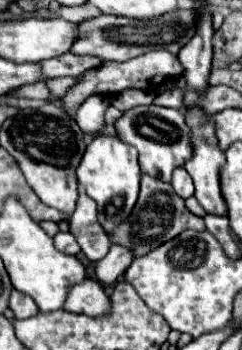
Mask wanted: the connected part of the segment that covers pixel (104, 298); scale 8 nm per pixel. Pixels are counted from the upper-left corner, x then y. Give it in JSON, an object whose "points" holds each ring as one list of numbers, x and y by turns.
{"points":[[88,278,70,288,64,310,86,316,106,316,110,314,110,296,104,292,104,286,98,280]]}

